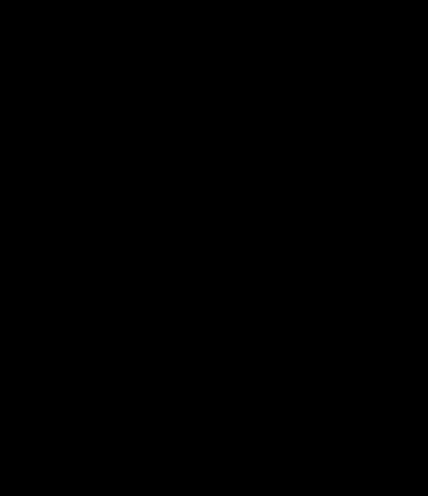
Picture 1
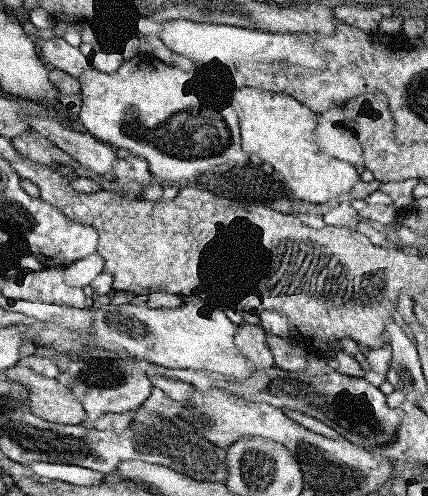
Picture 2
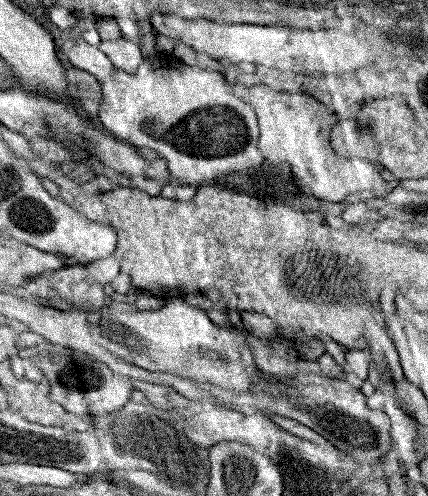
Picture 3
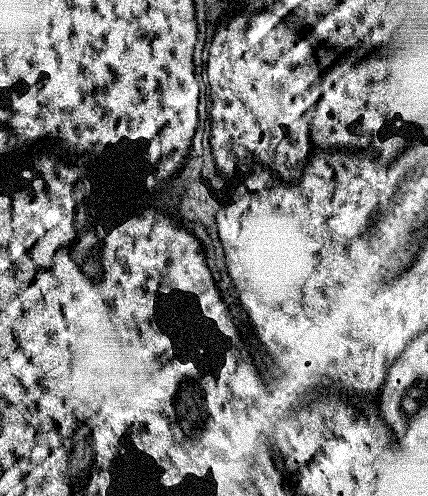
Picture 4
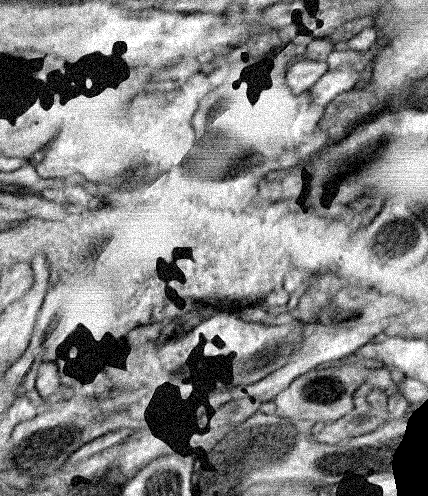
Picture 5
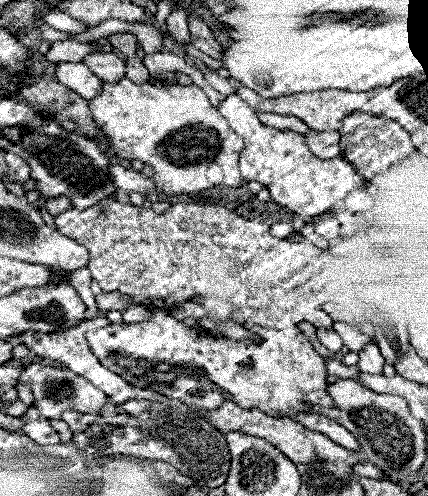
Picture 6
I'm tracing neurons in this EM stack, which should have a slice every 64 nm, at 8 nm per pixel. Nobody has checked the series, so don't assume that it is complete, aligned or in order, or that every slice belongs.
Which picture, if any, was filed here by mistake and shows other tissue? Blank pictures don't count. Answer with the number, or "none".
4

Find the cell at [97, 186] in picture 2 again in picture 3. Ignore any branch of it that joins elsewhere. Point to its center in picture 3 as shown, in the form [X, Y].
[98, 185]

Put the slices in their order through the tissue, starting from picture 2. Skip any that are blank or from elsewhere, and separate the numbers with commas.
2, 3, 5, 6

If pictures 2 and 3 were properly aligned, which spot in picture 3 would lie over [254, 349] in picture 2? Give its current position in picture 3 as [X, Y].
[235, 351]

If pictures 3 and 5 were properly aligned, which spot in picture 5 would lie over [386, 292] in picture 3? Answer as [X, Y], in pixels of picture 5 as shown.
[42, 271]

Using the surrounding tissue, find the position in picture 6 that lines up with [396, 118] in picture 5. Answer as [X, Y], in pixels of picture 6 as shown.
[11, 108]

